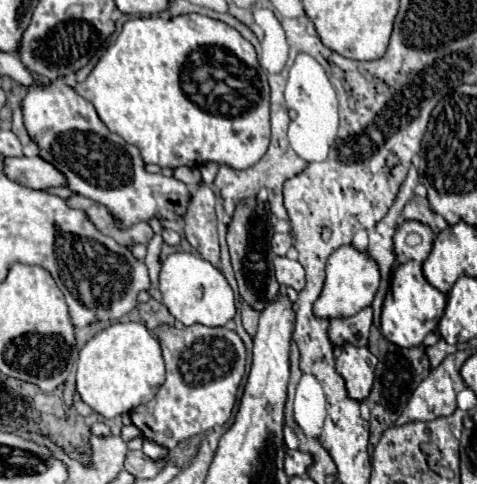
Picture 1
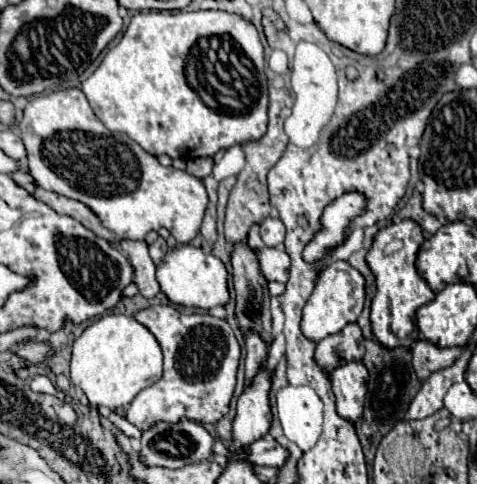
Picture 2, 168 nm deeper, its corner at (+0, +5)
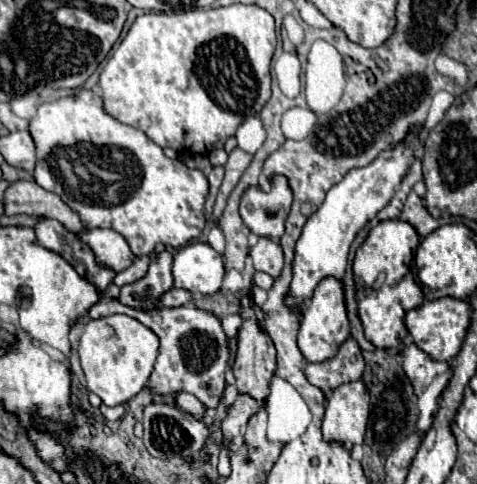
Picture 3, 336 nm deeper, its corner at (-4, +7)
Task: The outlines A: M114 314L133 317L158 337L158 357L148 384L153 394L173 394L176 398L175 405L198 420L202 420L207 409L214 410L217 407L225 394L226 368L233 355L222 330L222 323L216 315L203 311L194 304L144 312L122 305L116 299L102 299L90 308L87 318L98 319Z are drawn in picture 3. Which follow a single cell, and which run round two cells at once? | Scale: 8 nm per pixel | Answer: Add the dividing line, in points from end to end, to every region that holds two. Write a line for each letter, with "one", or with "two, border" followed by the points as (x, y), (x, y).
A: two, border (175, 396), (180, 391), (187, 391), (193, 394), (207, 408)

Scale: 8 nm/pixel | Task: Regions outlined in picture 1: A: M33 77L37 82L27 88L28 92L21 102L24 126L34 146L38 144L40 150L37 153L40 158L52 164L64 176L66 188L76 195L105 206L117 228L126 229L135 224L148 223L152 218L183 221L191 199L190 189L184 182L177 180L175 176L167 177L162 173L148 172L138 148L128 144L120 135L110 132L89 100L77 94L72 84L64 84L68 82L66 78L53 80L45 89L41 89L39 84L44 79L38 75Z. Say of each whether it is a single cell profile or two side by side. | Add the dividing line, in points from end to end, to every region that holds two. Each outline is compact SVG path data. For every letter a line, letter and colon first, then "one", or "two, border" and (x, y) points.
A: one

